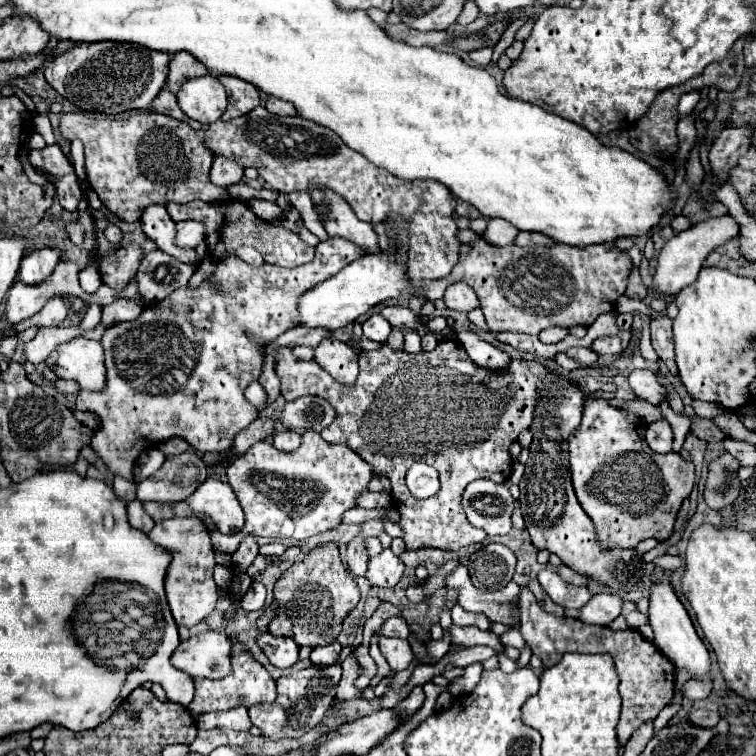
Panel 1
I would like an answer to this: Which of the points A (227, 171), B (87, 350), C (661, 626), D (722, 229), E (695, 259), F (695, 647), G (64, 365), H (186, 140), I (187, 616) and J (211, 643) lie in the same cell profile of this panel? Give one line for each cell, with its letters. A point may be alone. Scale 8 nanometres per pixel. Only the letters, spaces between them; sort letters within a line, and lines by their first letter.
A
B G
C F
D E
H
I
J

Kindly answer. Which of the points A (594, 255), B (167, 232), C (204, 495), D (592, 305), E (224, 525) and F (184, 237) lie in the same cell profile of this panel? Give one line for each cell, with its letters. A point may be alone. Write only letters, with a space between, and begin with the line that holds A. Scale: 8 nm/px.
A D
B
C E
F

